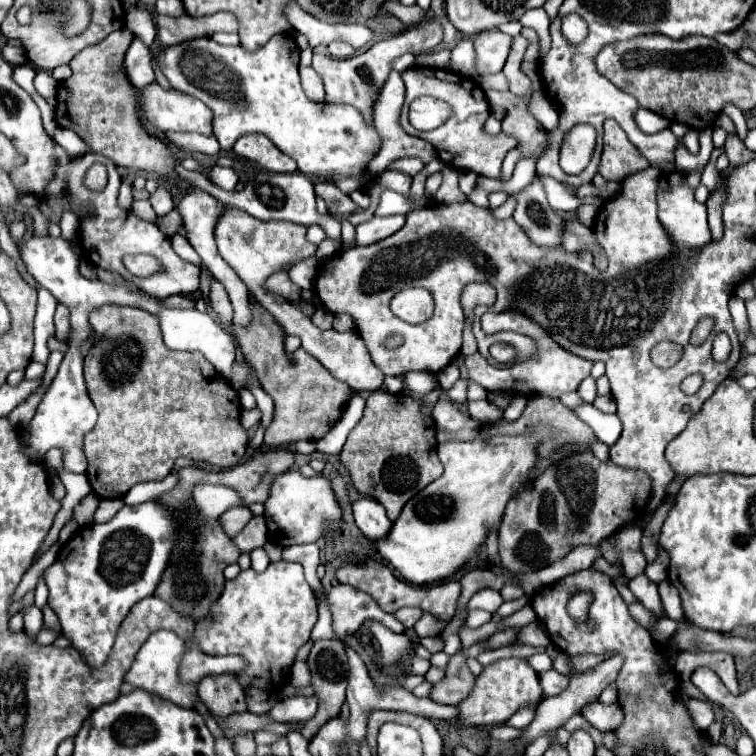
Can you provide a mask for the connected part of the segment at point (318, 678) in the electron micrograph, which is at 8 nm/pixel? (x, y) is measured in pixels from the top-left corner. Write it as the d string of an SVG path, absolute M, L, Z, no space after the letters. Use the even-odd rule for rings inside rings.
M336 639L332 641L316 641L312 645L312 651L308 655L308 667L310 667L310 673L312 673L312 689L314 689L314 695L318 699L318 711L312 719L308 719L302 727L302 735L304 739L312 739L318 729L322 727L322 723L328 723L330 719L338 717L340 713L340 707L342 703L346 701L346 683L348 683L348 659L346 659L346 651L344 651L344 645Z

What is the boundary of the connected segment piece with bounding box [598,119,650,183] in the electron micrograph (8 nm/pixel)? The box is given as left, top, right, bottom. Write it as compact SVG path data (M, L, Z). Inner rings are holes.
M607 119L603 124L603 149L598 173L606 181L620 183L624 177L646 169L650 163L630 143L616 121Z

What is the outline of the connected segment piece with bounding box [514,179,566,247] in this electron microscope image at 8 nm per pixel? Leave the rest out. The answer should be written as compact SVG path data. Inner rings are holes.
M536 179L526 191L516 195L518 205L514 211L516 223L522 231L542 247L562 247L562 229L566 219L556 215L556 211L546 203L542 183Z

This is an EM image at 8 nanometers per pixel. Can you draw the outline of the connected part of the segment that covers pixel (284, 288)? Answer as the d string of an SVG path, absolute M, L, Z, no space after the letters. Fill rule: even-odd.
M278 271L278 273L270 275L270 277L266 279L264 287L266 287L266 291L278 293L278 295L282 295L282 297L286 297L286 299L300 299L298 287L288 279L288 271Z

